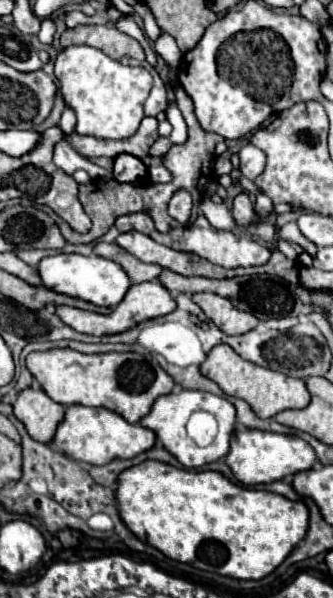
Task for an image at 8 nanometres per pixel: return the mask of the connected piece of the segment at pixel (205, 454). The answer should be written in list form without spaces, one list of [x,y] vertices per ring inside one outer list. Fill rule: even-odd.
[[[176,384],[173,388],[173,393],[159,397],[159,399],[153,403],[153,409],[149,411],[149,415],[145,415],[139,423],[141,423],[143,427],[151,429],[151,431],[157,435],[157,439],[165,445],[165,449],[179,459],[179,463],[183,463],[185,467],[201,467],[201,465],[213,463],[213,461],[217,461],[217,459],[221,459],[221,457],[225,457],[225,455],[229,453],[229,439],[231,439],[231,435],[233,435],[233,431],[235,431],[237,411],[235,411],[235,407],[233,407],[227,399],[223,399],[223,397],[217,397],[217,395],[213,395],[213,393],[207,393],[207,391],[183,389],[180,385]],[[199,409],[203,409],[203,411],[215,415],[215,419],[217,419],[217,423],[219,423],[217,437],[215,437],[215,441],[213,441],[211,445],[207,445],[207,447],[197,447],[197,445],[189,439],[189,435],[187,435],[187,431],[185,431],[185,425],[187,425],[191,413],[193,413],[193,411],[199,411]]]

